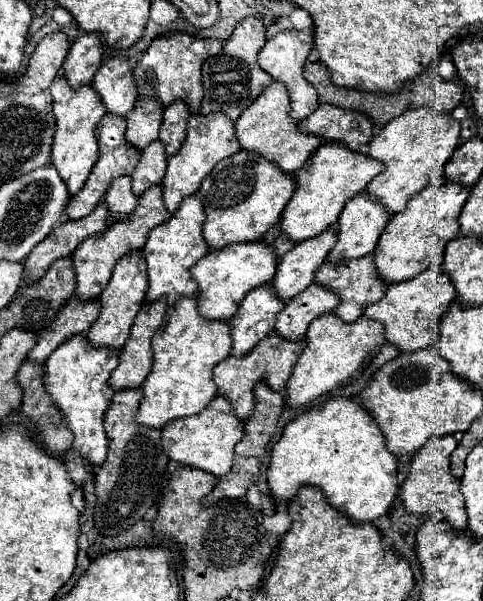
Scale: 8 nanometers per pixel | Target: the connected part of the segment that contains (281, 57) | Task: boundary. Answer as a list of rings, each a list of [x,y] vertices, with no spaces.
[[[283,30],[283,32],[275,34],[273,38],[269,38],[267,44],[259,52],[261,70],[269,72],[273,76],[273,80],[279,80],[279,82],[285,84],[285,88],[289,92],[289,98],[291,98],[289,116],[297,122],[303,120],[307,114],[311,114],[319,106],[315,88],[303,78],[303,68],[305,68],[305,62],[307,62],[307,56],[309,56],[311,48],[313,48],[313,30],[303,30],[303,32]]]

